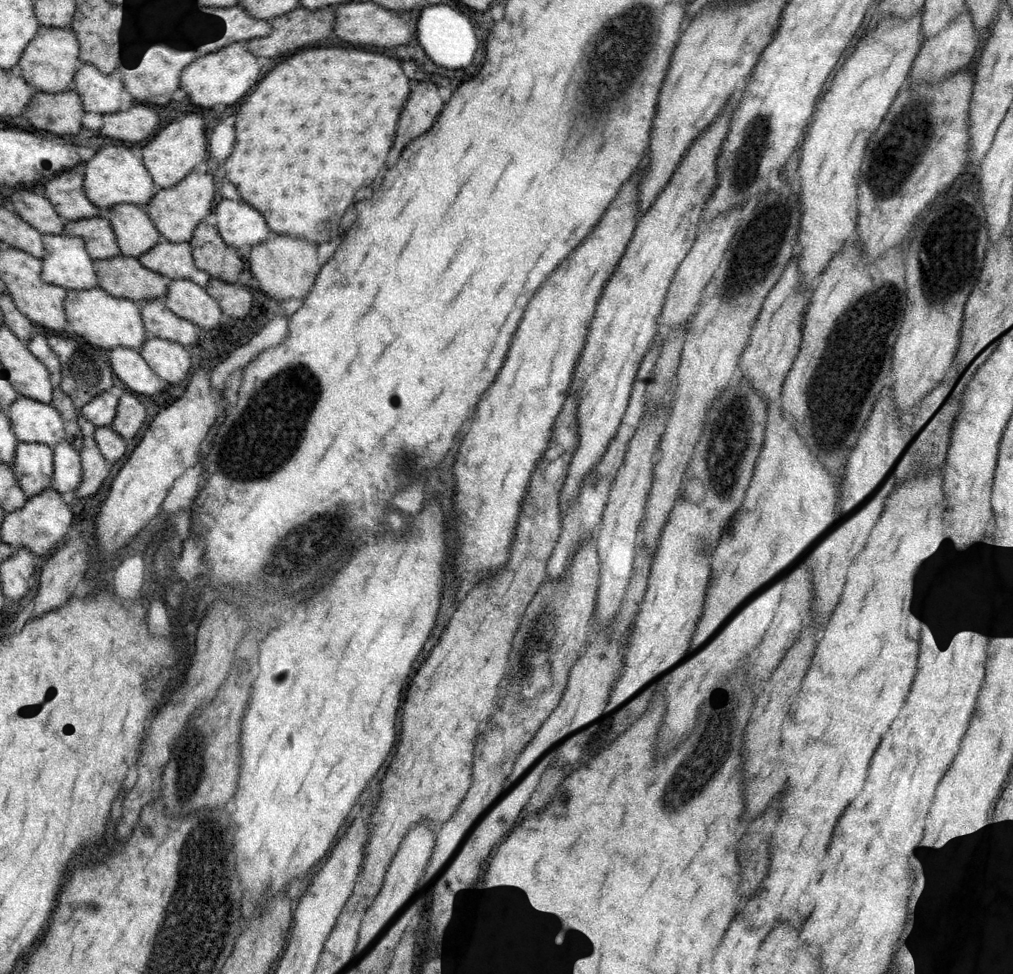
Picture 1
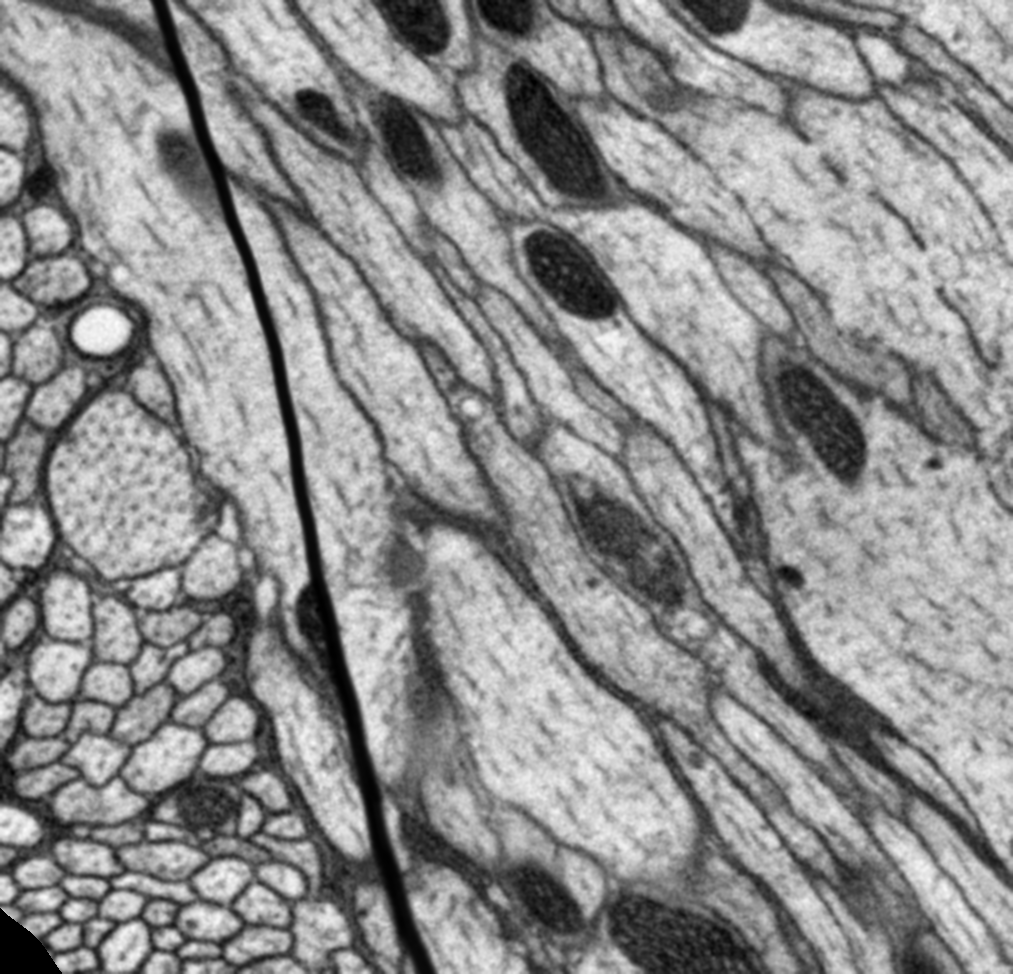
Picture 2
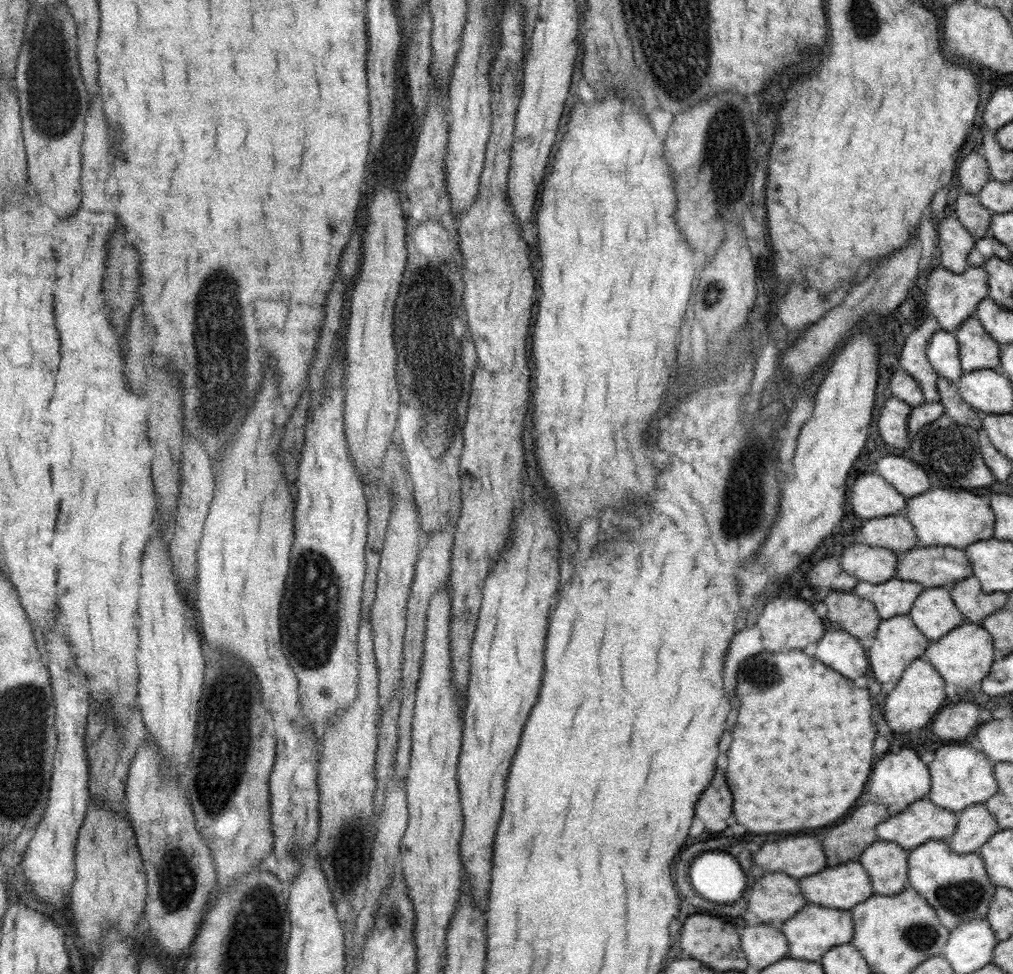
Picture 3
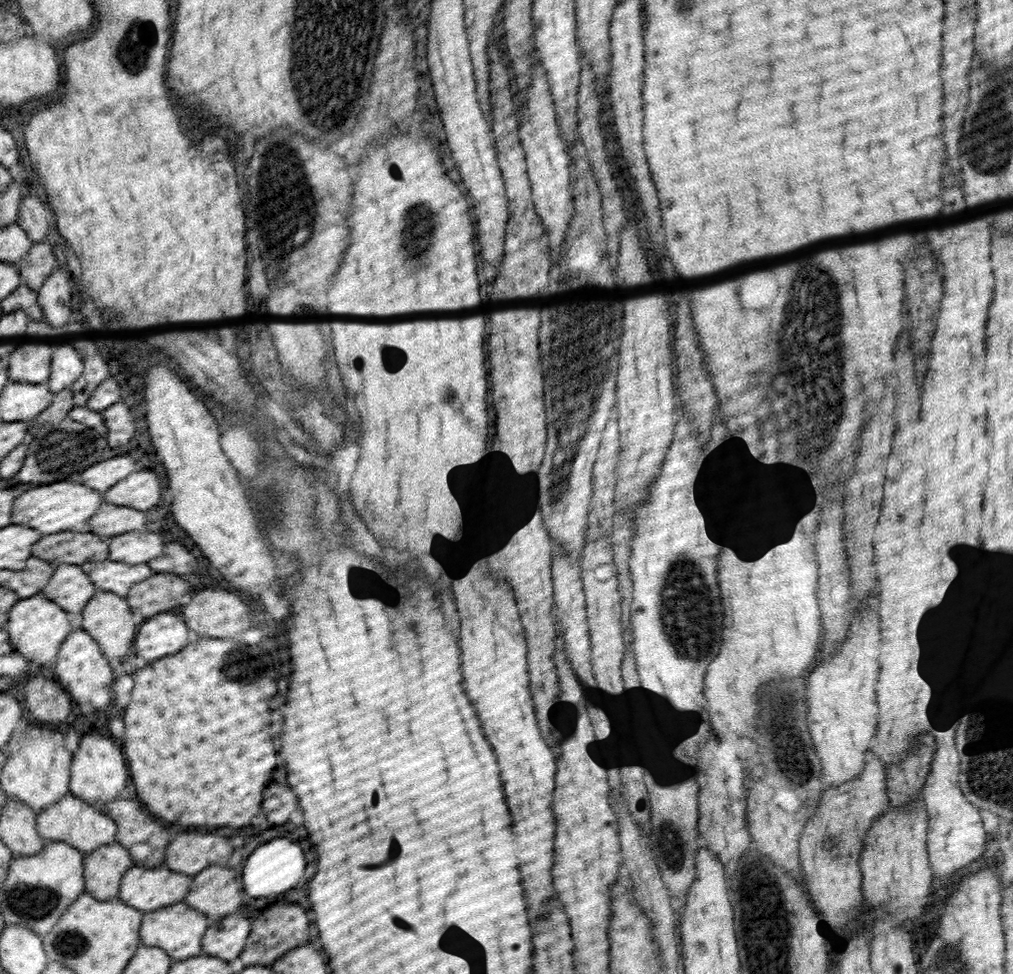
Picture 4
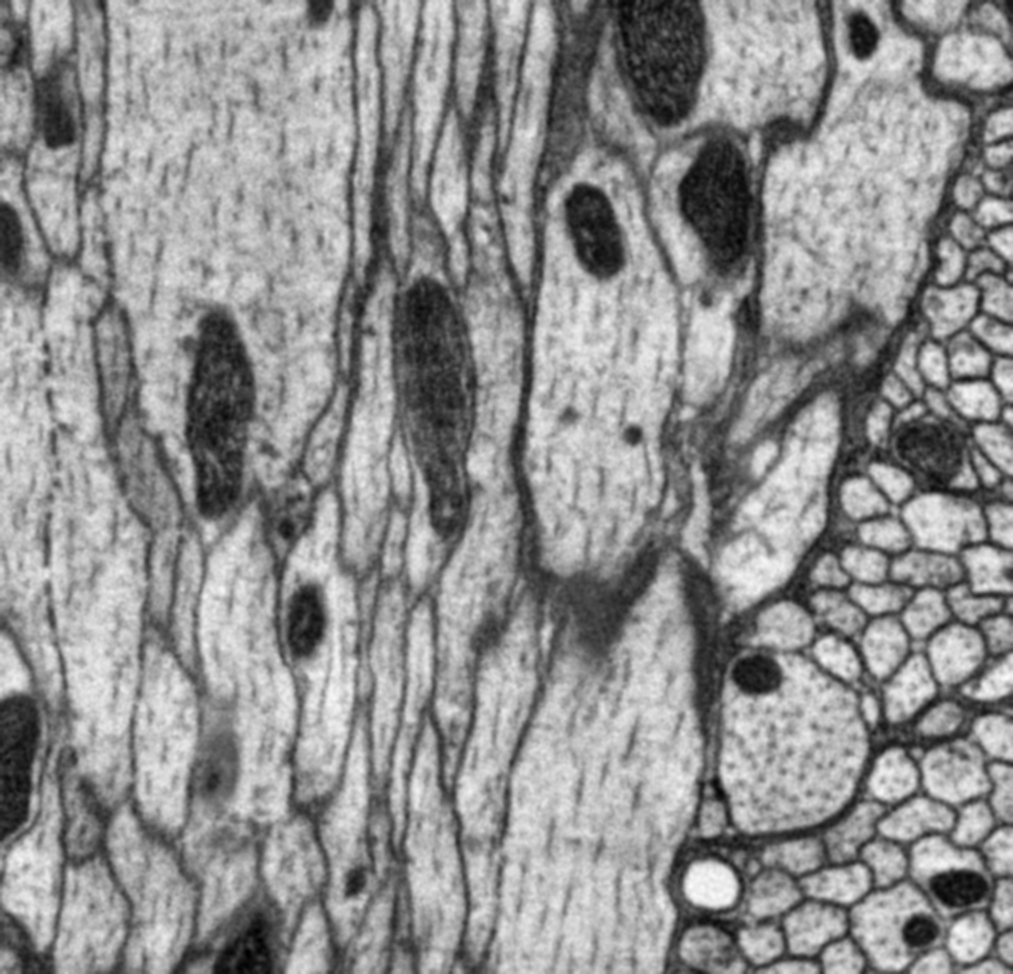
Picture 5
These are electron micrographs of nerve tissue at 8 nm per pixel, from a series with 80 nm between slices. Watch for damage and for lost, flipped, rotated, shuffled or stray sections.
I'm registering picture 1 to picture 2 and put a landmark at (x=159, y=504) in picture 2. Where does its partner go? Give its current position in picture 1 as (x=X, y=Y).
(x=319, y=175)

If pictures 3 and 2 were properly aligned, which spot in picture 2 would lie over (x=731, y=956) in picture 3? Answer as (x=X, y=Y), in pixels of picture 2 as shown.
(x=29, y=283)

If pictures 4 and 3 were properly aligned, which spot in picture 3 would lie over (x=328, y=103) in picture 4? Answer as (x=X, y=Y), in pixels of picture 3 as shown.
(x=674, y=82)

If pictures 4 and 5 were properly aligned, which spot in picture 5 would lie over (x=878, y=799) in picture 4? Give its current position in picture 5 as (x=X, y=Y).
(x=117, y=827)

